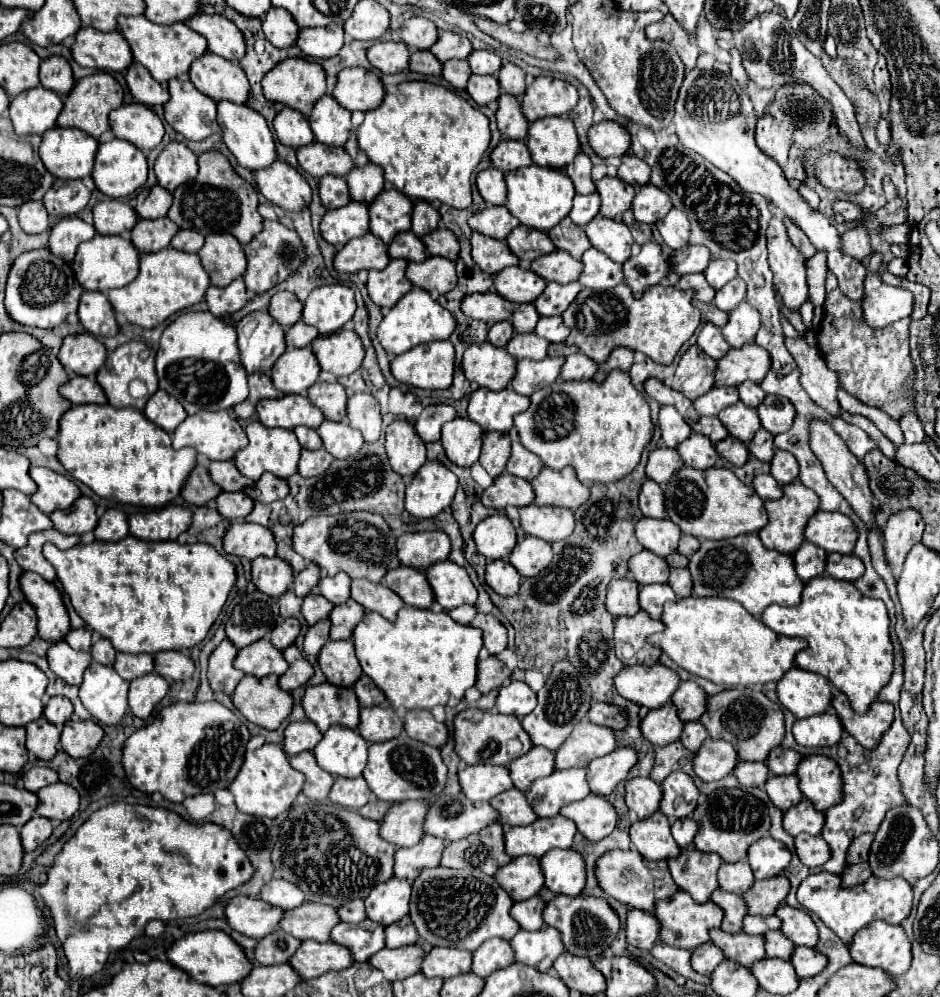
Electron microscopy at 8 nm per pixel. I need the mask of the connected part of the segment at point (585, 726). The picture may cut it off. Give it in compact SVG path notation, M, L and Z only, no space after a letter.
M584 720L572 730L572 734L564 740L564 744L554 752L554 766L556 770L586 768L590 760L598 756L606 756L614 748L616 748L616 740L612 730Z

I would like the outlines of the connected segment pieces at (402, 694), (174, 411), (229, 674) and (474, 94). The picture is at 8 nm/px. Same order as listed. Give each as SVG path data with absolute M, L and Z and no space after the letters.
M404 606L396 622L386 620L378 612L366 612L356 624L352 638L364 674L380 686L394 708L430 710L438 704L446 706L450 696L462 700L464 692L476 684L482 634L472 626L454 622L448 612Z
M158 390L148 400L144 414L146 414L146 418L150 418L150 422L164 428L168 434L172 434L176 430L176 426L188 416L186 410L180 406L180 402L176 402L176 398L172 398L164 390Z
M222 640L216 650L210 654L210 666L208 666L208 682L214 692L232 694L236 684L242 680L240 670L232 666L232 660L236 658L238 648L232 646L232 642Z
M472 74L472 78L468 80L468 86L466 86L466 92L470 94L470 98L476 104L486 106L486 104L498 100L500 86L498 86L496 76L476 76L476 74Z

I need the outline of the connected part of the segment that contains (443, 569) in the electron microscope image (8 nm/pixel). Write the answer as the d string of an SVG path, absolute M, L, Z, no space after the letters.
M450 560L436 562L434 566L430 566L426 570L426 578L434 592L434 600L444 610L452 610L462 604L474 604L478 598L478 592L468 572Z

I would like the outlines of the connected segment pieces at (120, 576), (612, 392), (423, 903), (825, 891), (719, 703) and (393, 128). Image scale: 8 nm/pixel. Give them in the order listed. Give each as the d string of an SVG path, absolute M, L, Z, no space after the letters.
M126 536L118 542L102 542L102 540L94 540L92 544L76 544L74 548L68 548L68 550L58 550L54 544L46 544L42 548L46 560L54 566L56 570L56 576L58 580L62 582L66 594L70 596L70 604L74 606L76 614L86 622L88 628L92 628L94 632L98 632L102 638L108 638L112 642L112 646L118 650L118 652L128 652L128 654L140 654L140 652L146 652L146 654L156 654L156 652L162 652L162 650L184 650L184 648L192 648L196 646L198 642L202 642L210 630L210 626L214 624L214 620L218 618L234 582L236 582L236 570L234 570L234 564L228 562L222 554L218 554L210 544L204 544L204 542L196 542L196 544L180 544L180 542L146 542L146 540L138 540L134 536Z
M612 370L602 384L592 380L588 382L562 382L560 378L548 386L540 388L530 396L530 408L514 416L514 428L518 430L520 442L526 450L534 452L548 468L562 470L564 466L572 466L576 476L584 486L592 486L594 482L616 482L630 474L640 462L642 450L652 438L652 420L650 408L644 396L632 386L628 372Z
M428 868L412 882L410 918L420 934L432 946L452 946L474 952L488 938L512 940L520 930L518 922L510 916L512 898L498 886L494 876L478 870L452 870Z
M820 872L808 876L798 886L796 898L806 910L814 912L844 944L850 944L854 934L860 928L868 926L870 922L884 920L888 924L900 924L904 918L908 918L912 910L912 886L904 882L904 878L892 878L892 880L868 878L864 884L842 888L840 876Z
M730 688L708 696L706 706L708 708L700 716L700 722L708 730L710 738L730 742L736 748L740 760L764 762L768 758L768 752L784 738L784 714L780 706L768 700L762 692L744 692L740 688Z
M402 82L394 94L386 94L382 104L366 112L358 128L358 146L368 160L384 170L384 180L412 200L440 202L452 208L470 208L472 172L490 144L488 118L470 106L462 96L430 82Z

